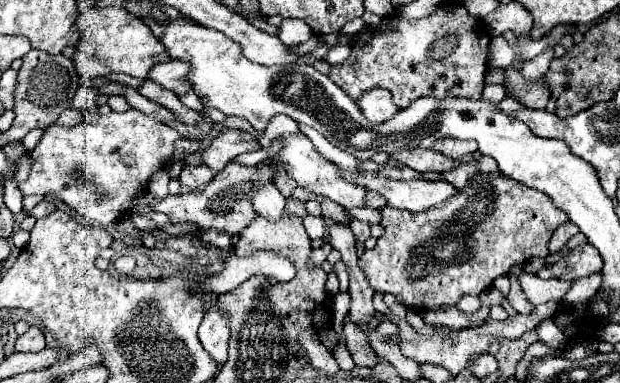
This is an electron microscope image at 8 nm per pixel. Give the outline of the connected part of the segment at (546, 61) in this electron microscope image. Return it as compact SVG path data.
M548 48L548 50L544 50L542 54L538 54L536 58L524 62L524 66L522 66L522 76L524 76L526 80L538 80L538 78L542 78L542 76L546 74L546 70L548 70L548 66L550 66L552 60L554 60L554 50Z

